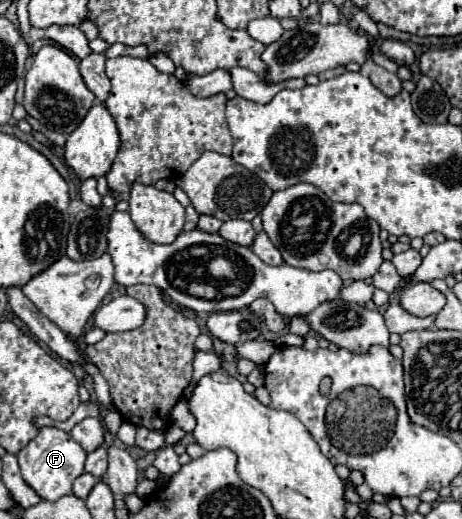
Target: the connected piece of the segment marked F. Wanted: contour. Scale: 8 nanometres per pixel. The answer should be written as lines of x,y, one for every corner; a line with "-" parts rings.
42,427
38,437
18,451
18,463
24,481
46,501
56,501
72,493
72,481
84,473
86,451
70,437
70,433
56,427

